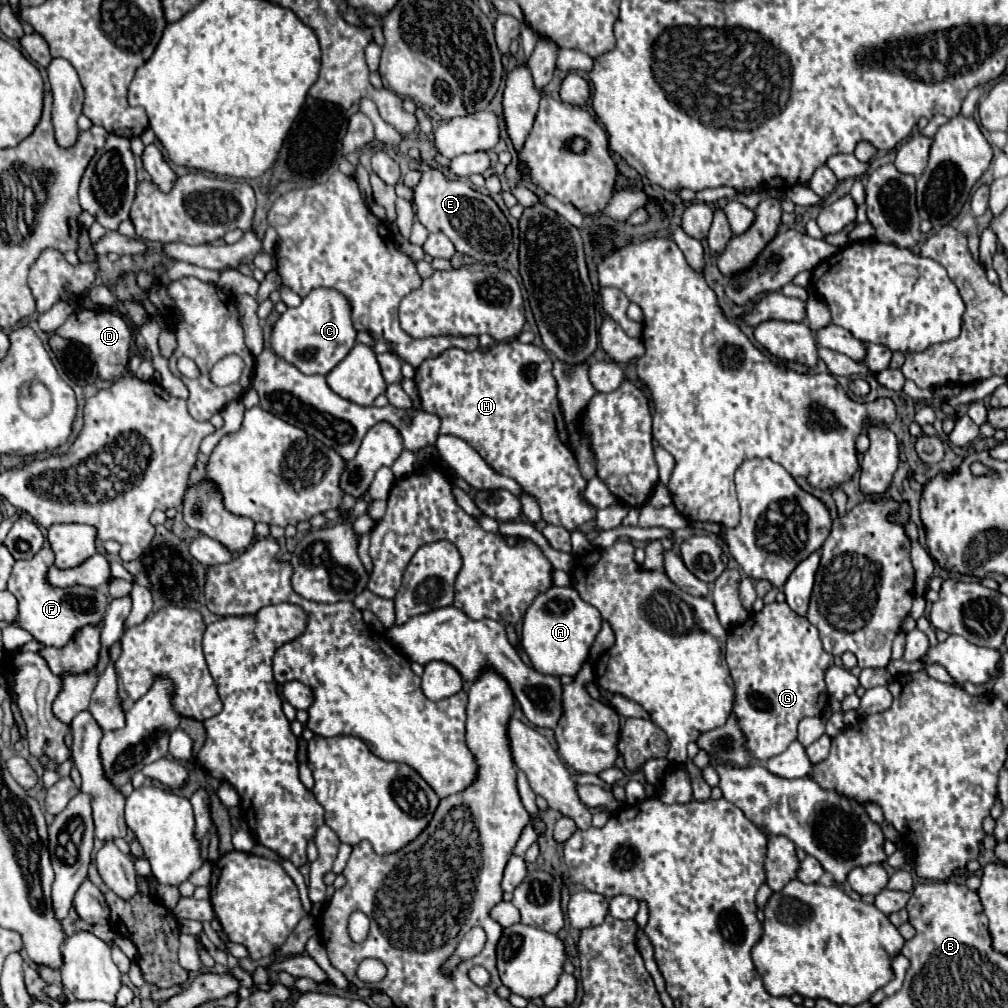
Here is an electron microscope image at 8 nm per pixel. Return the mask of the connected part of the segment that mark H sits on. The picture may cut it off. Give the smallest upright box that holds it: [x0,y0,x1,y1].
[414,340,596,530]

